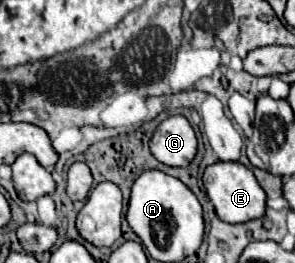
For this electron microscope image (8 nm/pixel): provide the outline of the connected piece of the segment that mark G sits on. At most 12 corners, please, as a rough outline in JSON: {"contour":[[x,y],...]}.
{"contour":[[185,116],[157,126],[149,148],[165,166],[189,166],[197,136]]}

